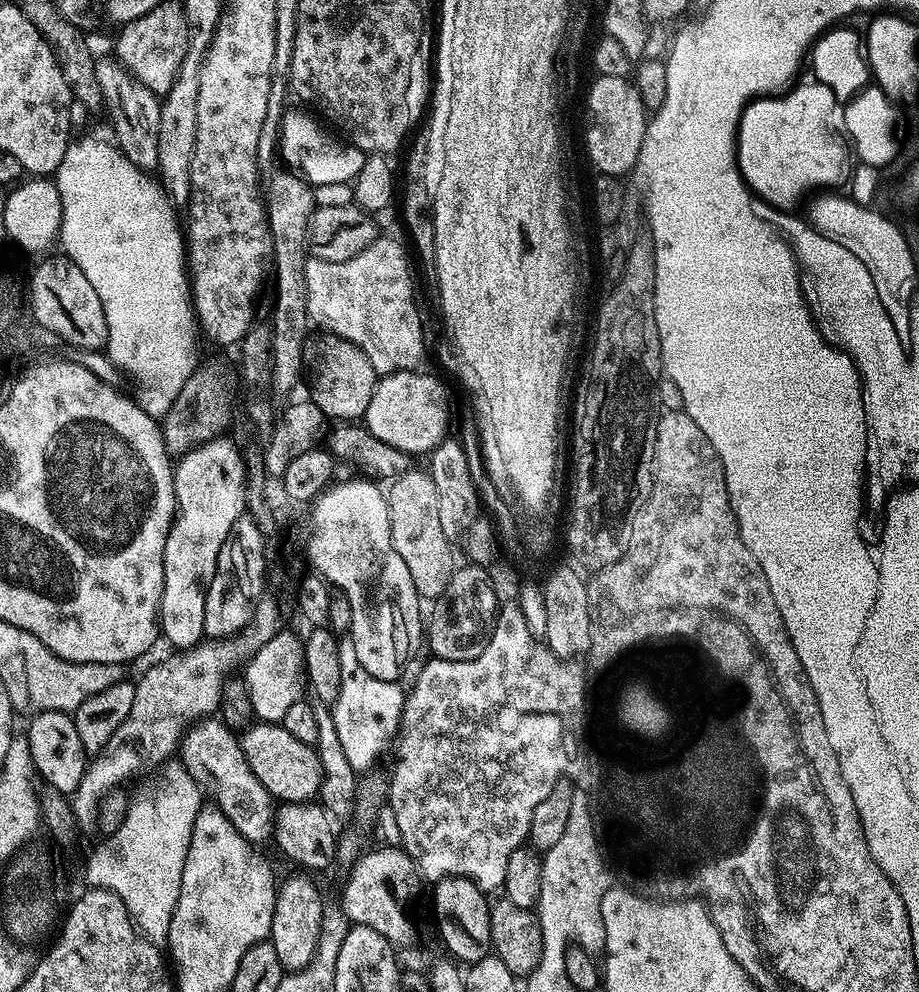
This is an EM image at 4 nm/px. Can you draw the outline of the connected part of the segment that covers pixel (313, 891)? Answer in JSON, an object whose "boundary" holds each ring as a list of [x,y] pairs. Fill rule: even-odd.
{"boundary":[[[300,874],[304,876],[292,876],[288,881],[281,883],[276,890],[276,901],[274,902],[274,922],[272,923],[272,935],[270,937],[272,945],[274,946],[274,951],[278,953],[278,962],[283,966],[285,970],[289,973],[299,972],[299,970],[307,967],[309,963],[316,957],[316,951],[318,950],[318,938],[322,934],[322,918],[324,917],[324,910],[326,907],[326,901],[324,901],[324,896],[320,893],[319,888],[306,876],[306,874]]]}

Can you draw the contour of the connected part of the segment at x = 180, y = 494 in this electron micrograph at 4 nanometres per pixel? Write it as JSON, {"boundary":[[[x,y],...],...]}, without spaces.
{"boundary":[[[217,438],[198,446],[193,452],[181,457],[175,465],[172,485],[176,491],[176,512],[172,525],[166,534],[164,551],[164,589],[160,599],[158,619],[160,632],[176,648],[192,648],[199,640],[205,639],[204,619],[206,618],[206,594],[218,566],[218,554],[226,534],[240,516],[245,515],[244,507],[244,461],[241,451],[228,441]]]}

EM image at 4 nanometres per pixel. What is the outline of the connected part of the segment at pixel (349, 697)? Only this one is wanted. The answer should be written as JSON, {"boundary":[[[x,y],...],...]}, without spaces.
{"boundary":[[[351,638],[341,639],[339,643],[342,684],[336,700],[331,701],[330,707],[347,761],[356,772],[365,774],[375,766],[376,759],[387,748],[389,751],[390,745],[395,741],[406,692],[403,687],[399,688],[401,685],[395,680],[374,678],[374,674],[370,674],[366,666],[358,662],[358,654],[354,650],[354,642]]]}

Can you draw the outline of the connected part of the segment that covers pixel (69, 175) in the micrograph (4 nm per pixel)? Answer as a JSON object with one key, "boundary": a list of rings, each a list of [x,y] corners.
{"boundary":[[[92,136],[86,137],[85,140],[73,139],[69,143],[62,162],[55,170],[54,181],[62,200],[62,220],[58,244],[63,255],[69,256],[78,266],[78,270],[82,270],[82,274],[86,274],[86,279],[90,282],[90,286],[94,286],[98,298],[102,298],[102,310],[106,314],[106,326],[108,327],[107,356],[120,368],[121,373],[128,375],[129,372],[130,375],[141,380],[142,383],[148,384],[149,392],[144,392],[141,396],[138,396],[138,403],[141,408],[146,410],[146,414],[162,418],[170,410],[170,406],[174,406],[174,398],[178,398],[182,386],[186,386],[186,382],[198,368],[198,364],[196,364],[198,322],[194,317],[189,284],[190,274],[186,269],[186,242],[182,237],[181,225],[179,228],[176,222],[174,205],[169,200],[168,195],[165,194],[163,187],[151,175],[134,166],[130,162],[130,158],[122,155],[115,143],[108,141],[107,144],[106,141],[95,140]]]}

